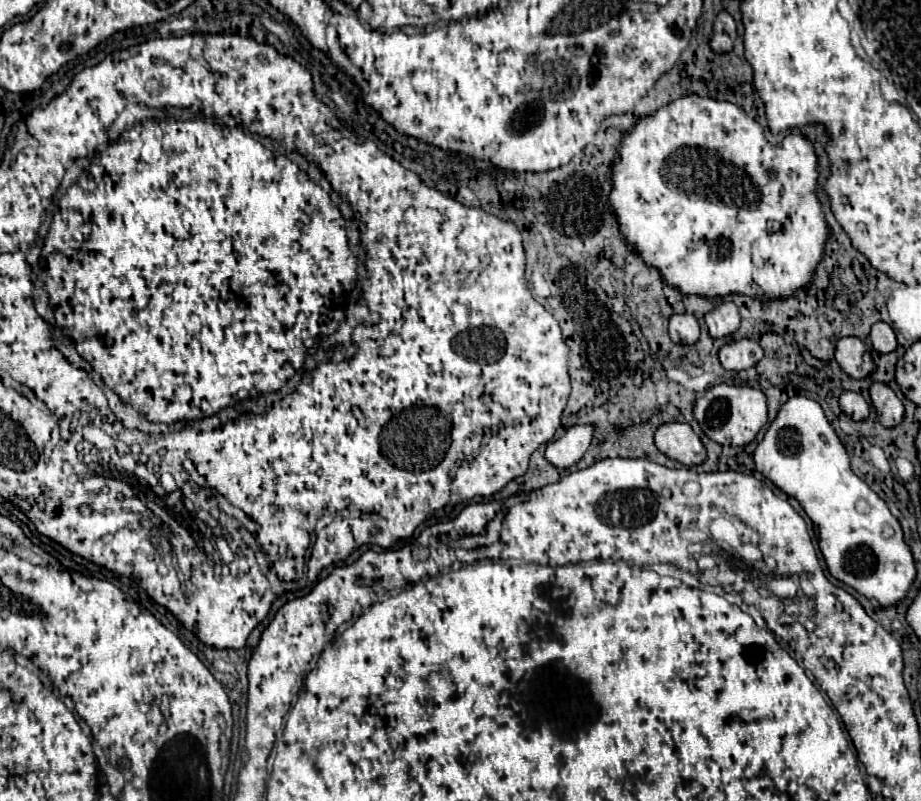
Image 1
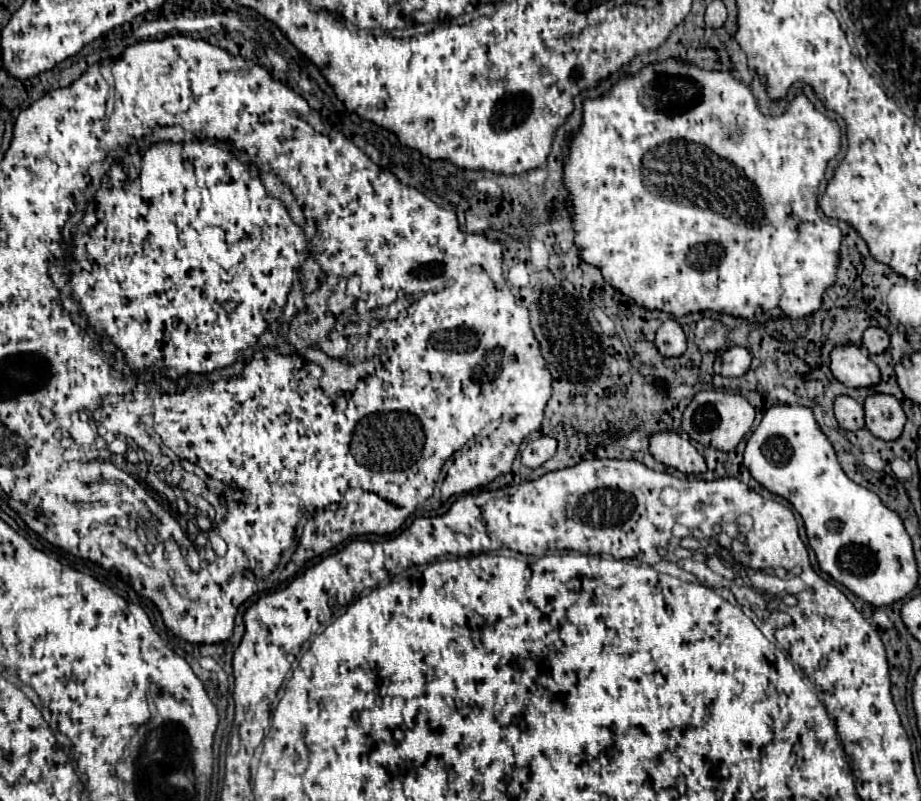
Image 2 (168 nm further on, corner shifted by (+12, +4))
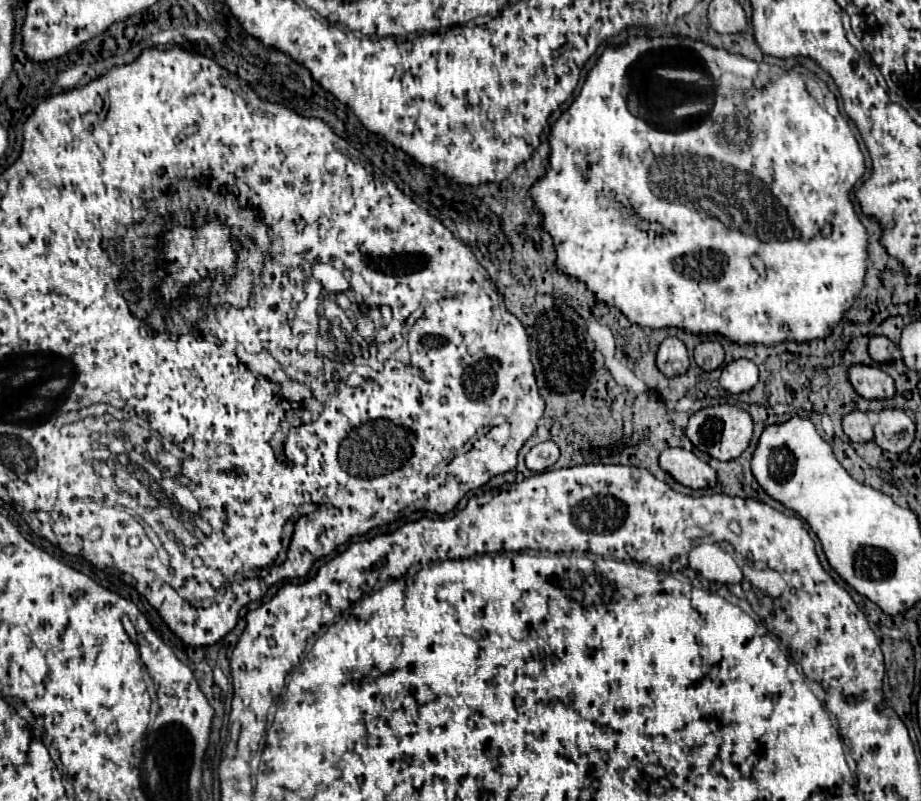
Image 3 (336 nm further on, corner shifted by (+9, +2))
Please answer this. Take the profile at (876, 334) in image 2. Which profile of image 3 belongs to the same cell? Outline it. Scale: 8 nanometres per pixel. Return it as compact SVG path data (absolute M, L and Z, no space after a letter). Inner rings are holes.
M872 336L870 344L868 344L868 354L870 354L870 358L874 362L886 364L886 362L890 362L894 358L896 346L886 336Z

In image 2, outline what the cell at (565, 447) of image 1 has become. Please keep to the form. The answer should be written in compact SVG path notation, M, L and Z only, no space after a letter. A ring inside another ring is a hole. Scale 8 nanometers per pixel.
M541 436L525 446L521 452L521 462L529 468L539 468L557 452L557 440L553 436Z

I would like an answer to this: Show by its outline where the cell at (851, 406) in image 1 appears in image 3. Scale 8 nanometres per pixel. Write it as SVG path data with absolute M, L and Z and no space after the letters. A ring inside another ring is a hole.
M850 412L842 420L844 432L852 442L870 442L874 440L872 424L864 412Z

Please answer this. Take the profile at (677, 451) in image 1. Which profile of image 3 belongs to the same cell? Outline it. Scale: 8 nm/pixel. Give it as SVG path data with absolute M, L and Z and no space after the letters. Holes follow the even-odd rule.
M666 448L660 456L660 468L666 470L678 484L692 490L716 486L716 472L692 452L682 448Z

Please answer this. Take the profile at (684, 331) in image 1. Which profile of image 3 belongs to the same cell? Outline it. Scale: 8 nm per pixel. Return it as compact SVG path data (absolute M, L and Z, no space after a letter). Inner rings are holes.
M676 336L666 338L658 348L656 364L658 364L658 370L668 378L684 374L688 370L690 362L688 362L688 352L686 352L686 346L682 344L682 340L678 340Z

